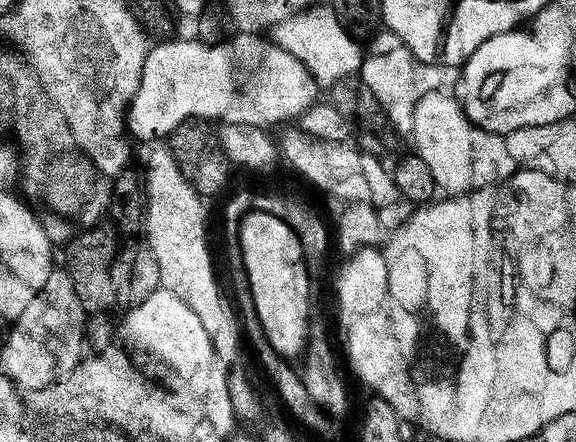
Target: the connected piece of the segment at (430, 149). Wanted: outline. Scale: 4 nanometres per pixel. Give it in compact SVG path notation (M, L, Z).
M443 92L427 93L419 98L415 105L413 127L409 130L410 136L415 136L414 152L425 159L436 186L444 194L458 195L514 177L517 166L513 155L509 155L509 147L505 147L504 134L490 133L474 125L459 105L458 97Z

